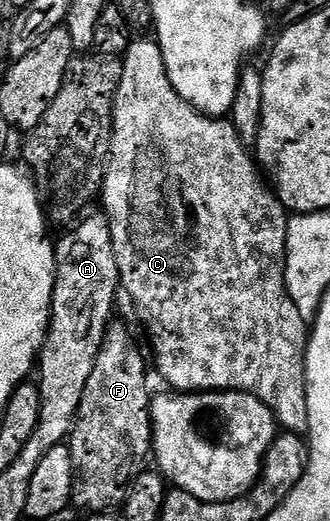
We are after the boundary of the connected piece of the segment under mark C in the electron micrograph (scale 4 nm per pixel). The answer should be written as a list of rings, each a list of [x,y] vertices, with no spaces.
[[[134,38],[130,42],[128,49],[123,56],[121,64],[121,80],[117,86],[117,96],[113,98],[113,135],[109,138],[109,157],[105,165],[105,181],[103,184],[103,200],[105,199],[105,208],[103,214],[109,221],[111,229],[111,241],[115,245],[115,261],[119,265],[120,286],[129,294],[129,299],[133,302],[133,307],[137,310],[139,318],[145,322],[145,327],[149,330],[149,343],[153,346],[153,359],[157,362],[157,371],[170,383],[172,390],[177,393],[212,393],[215,391],[242,391],[251,393],[263,401],[273,411],[278,424],[289,433],[305,433],[309,429],[309,418],[307,417],[307,397],[305,396],[305,347],[309,344],[309,331],[307,330],[307,321],[295,309],[295,301],[291,301],[289,290],[285,284],[285,246],[287,245],[287,229],[289,228],[290,216],[287,214],[287,208],[282,205],[281,200],[277,198],[272,186],[263,178],[254,156],[250,153],[247,145],[239,137],[239,133],[233,128],[232,122],[225,117],[214,117],[203,115],[196,111],[187,100],[179,97],[179,93],[171,85],[167,77],[167,65],[163,61],[161,47],[157,44],[156,38],[149,39]]]

